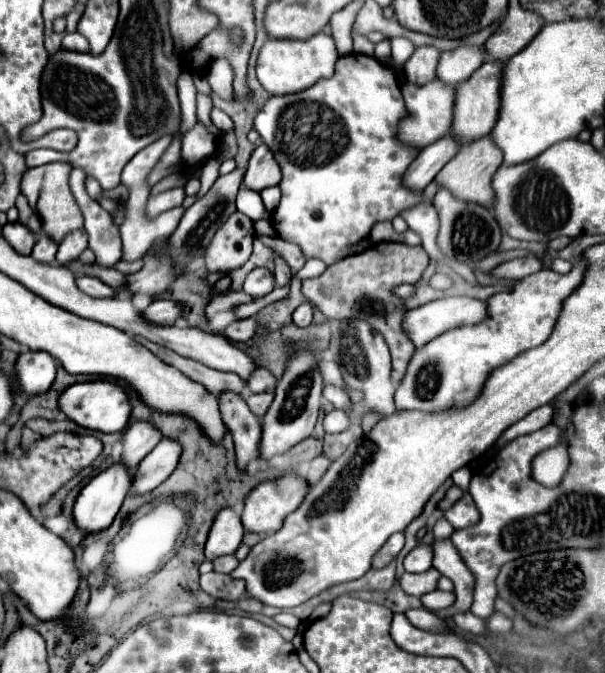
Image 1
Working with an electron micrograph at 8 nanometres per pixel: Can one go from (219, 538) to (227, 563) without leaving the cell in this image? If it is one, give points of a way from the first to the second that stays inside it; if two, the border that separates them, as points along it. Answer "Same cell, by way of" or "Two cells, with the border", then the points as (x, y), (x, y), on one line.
Two cells, with the border (212, 561), (216, 557), (222, 555), (234, 554)

